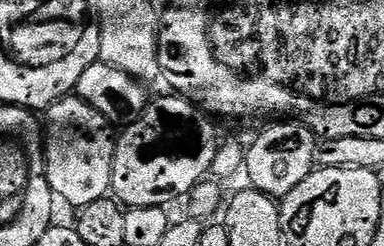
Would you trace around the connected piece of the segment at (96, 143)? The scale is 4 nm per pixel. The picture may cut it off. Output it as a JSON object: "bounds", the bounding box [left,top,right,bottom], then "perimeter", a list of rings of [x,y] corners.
{"bounds":[45,96,117,208],"perimeter":[[[66,96],[53,103],[47,117],[45,175],[54,195],[72,208],[80,208],[106,197],[111,190],[112,162],[117,146],[114,127],[109,119],[76,96]]]}

